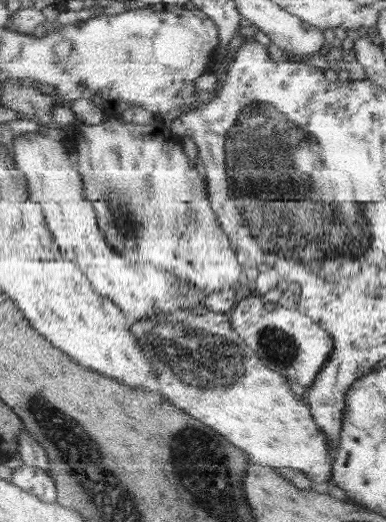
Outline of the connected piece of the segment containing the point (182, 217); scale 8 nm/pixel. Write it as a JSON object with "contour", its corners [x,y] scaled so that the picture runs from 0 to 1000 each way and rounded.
{"contour":[[[142,203],[137,222],[145,243],[199,243],[225,261],[210,280],[197,280],[194,297],[218,339],[220,375],[249,397],[249,416],[275,462],[316,492],[345,502],[373,498],[536,563],[614,550],[635,525],[632,511],[549,397],[534,341],[508,328],[500,308],[477,293],[472,264],[430,243],[422,230],[404,224],[376,239],[355,239],[308,222],[272,220],[254,241],[225,249],[181,207]]]}

